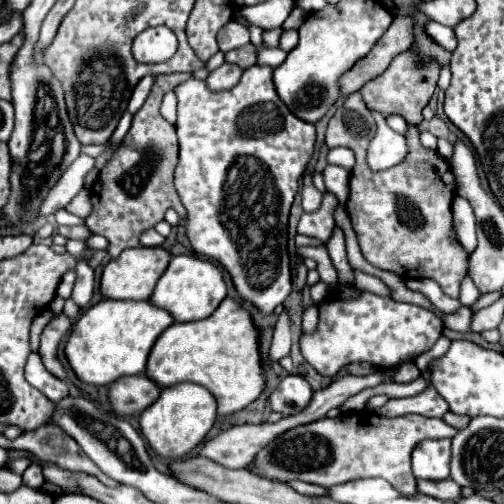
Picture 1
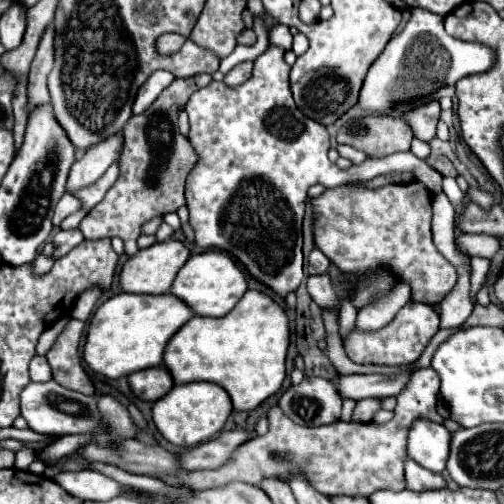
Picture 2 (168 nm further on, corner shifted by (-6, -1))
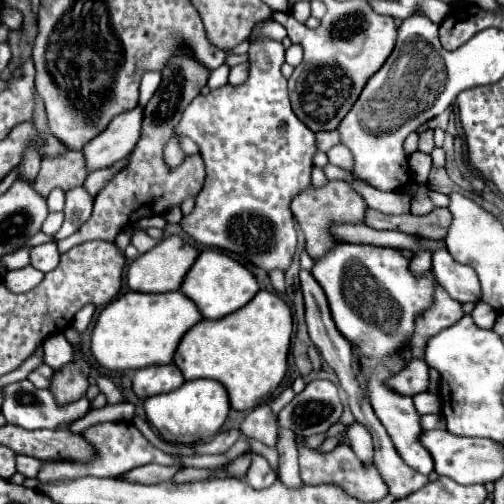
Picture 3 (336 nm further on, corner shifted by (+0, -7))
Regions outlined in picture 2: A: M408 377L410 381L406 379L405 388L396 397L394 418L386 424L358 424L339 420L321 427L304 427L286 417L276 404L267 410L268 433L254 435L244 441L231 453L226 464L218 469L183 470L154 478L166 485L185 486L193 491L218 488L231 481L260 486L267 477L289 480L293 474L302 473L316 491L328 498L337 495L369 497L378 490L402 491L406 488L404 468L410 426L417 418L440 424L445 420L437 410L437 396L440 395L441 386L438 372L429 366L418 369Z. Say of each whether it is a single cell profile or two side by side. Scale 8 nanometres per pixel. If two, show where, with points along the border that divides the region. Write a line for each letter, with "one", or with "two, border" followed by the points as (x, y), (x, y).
A: one

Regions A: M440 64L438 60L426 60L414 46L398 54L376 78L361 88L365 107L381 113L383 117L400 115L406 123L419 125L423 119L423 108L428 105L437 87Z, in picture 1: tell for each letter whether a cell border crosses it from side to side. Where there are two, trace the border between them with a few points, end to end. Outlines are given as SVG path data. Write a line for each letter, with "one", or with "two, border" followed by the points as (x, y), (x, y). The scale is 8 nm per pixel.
A: one

